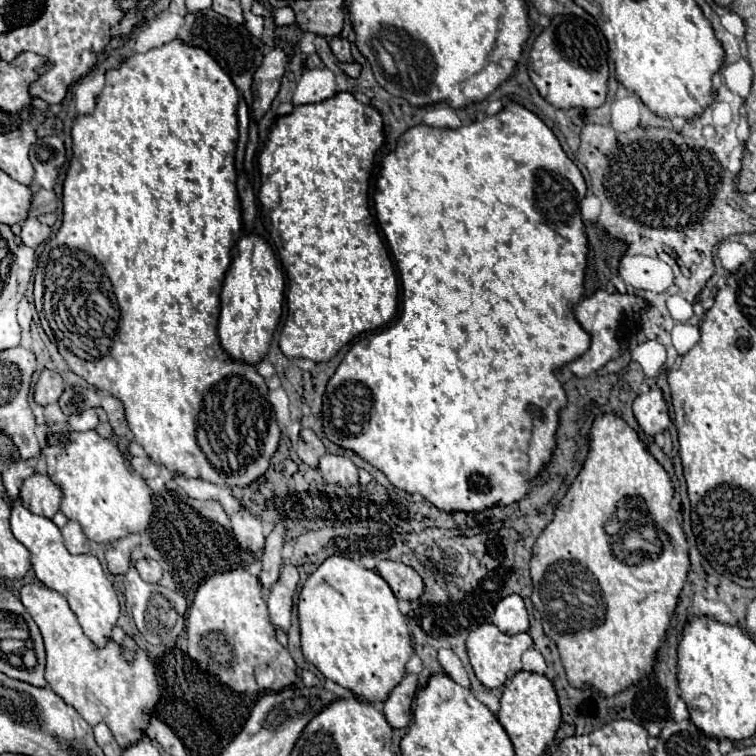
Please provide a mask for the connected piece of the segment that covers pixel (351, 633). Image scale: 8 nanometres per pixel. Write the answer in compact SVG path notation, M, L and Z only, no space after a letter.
M333 555L325 559L315 573L309 575L307 583L299 595L299 621L301 621L301 649L305 659L315 665L327 679L339 683L341 687L361 695L369 703L385 701L395 685L405 677L405 665L413 655L411 633L407 629L405 615L399 611L397 597L393 595L387 581L359 563Z

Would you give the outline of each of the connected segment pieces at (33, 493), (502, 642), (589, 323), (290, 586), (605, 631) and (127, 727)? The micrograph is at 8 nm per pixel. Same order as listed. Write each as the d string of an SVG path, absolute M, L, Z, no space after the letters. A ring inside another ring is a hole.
M39 471L23 481L19 493L27 509L43 517L53 517L59 511L63 499L61 487L55 485L47 473L39 473Z
M487 623L487 625L479 625L479 629L469 633L467 639L467 651L469 651L469 659L473 665L473 671L477 675L477 679L481 681L483 687L487 689L497 689L503 687L507 677L513 677L517 671L523 669L521 665L521 655L533 645L529 633L517 633L517 635L505 635L501 633L495 625Z
M605 289L595 291L591 297L583 299L577 305L577 321L581 323L581 327L591 335L591 347L585 355L581 355L579 359L571 361L565 369L571 369L577 377L587 377L591 371L601 369L605 363L609 363L611 359L619 357L627 345L629 345L629 337L641 327L641 319L639 311L643 311L649 303L637 295L629 295L629 293L607 293Z
M283 565L277 583L269 589L267 605L269 605L269 617L271 623L281 629L289 631L291 625L291 609L293 609L293 595L299 583L299 573L293 565Z
M599 415L591 427L591 449L583 469L559 501L553 521L539 535L531 559L535 589L531 601L541 613L545 635L557 643L567 681L573 687L579 689L589 685L605 697L613 697L653 671L657 649L665 639L677 597L689 571L687 539L669 505L671 497L673 483L669 475L657 459L649 455L647 447L639 441L637 431L633 431L619 415ZM625 497L639 497L655 527L669 536L669 542L655 560L645 558L639 564L628 565L611 553L611 537L605 531L605 523L611 521Z
M23 585L19 591L19 601L43 633L47 651L45 679L49 687L59 693L63 701L75 707L75 711L91 727L105 721L123 749L139 741L145 735L151 711L159 701L155 663L149 659L149 655L129 635L125 635L125 641L121 645L113 639L107 639L105 647L95 647L95 643L83 633L67 599L45 585ZM125 649L133 651L133 663L125 661Z

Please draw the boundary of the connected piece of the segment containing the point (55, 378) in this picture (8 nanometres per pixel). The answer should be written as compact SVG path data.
M43 369L39 375L39 381L35 385L35 403L39 405L49 405L57 403L63 393L63 379L57 371Z

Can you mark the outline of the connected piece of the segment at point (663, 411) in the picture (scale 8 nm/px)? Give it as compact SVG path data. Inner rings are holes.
M651 389L649 393L639 395L633 401L633 413L635 413L639 427L649 437L663 433L671 425L669 409L667 409L663 393L659 389Z

